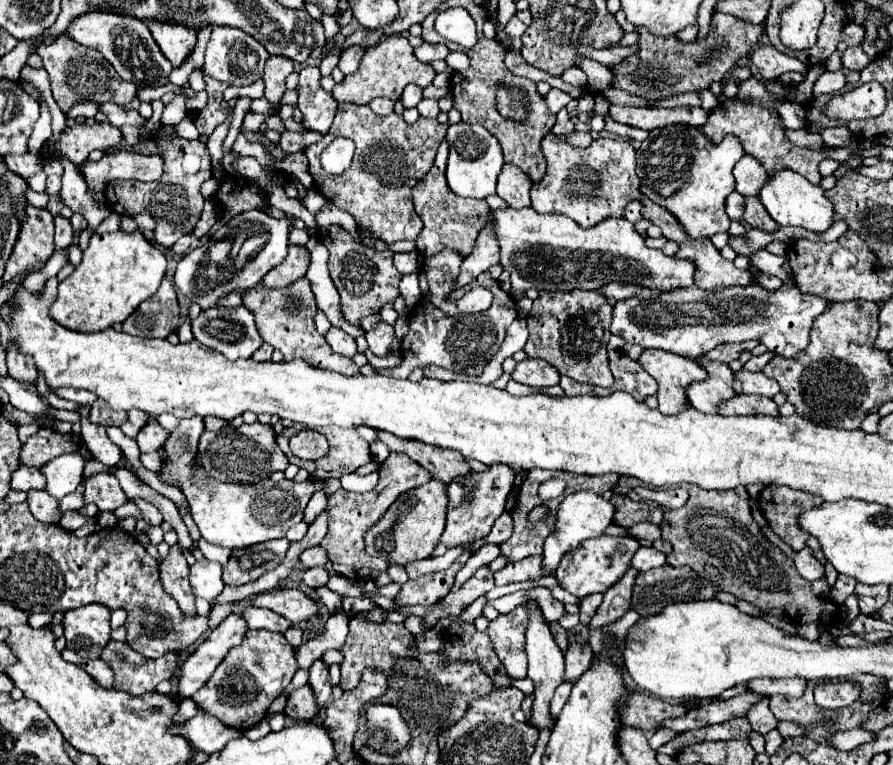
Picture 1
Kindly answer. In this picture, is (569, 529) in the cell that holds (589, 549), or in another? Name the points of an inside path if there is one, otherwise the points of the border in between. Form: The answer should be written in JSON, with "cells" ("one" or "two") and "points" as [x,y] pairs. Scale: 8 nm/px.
{"cells":"two","points":[[555,575],[562,558],[568,552],[579,548],[584,540],[596,538],[596,536],[601,536],[604,533]]}

